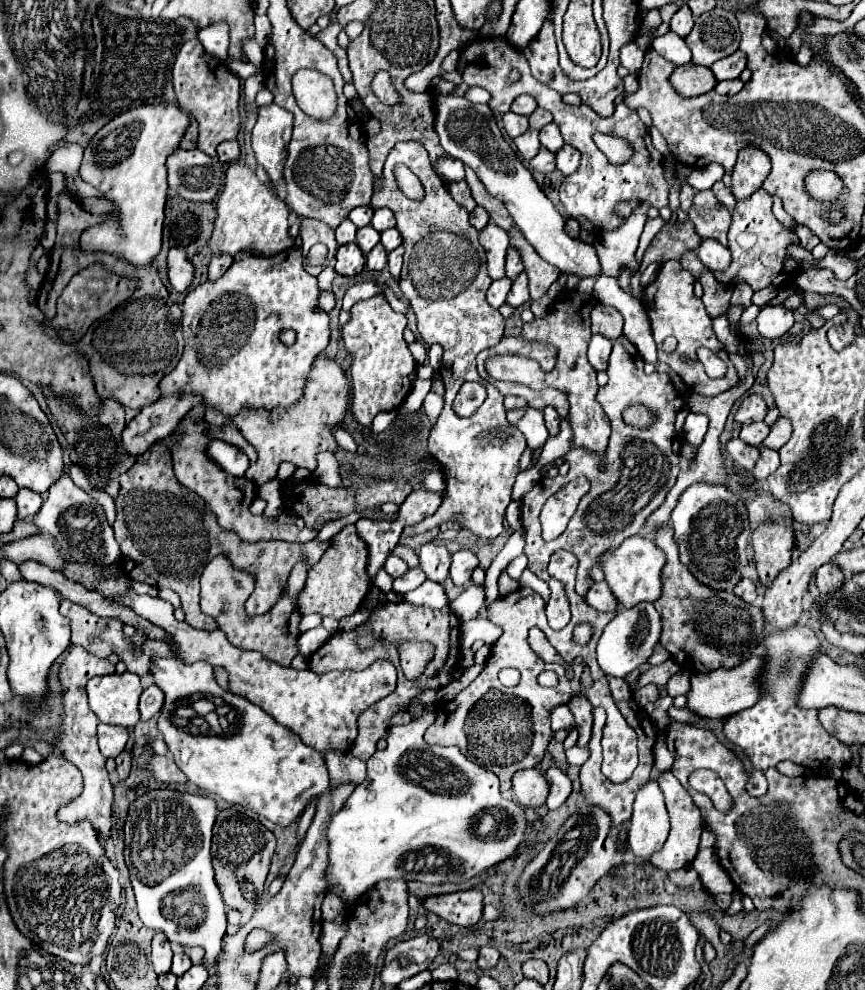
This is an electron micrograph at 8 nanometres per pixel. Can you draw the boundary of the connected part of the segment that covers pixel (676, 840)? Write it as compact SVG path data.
M671 771L661 773L657 782L664 794L670 820L670 831L668 833L669 837L667 837L667 841L665 841L665 845L663 845L663 849L661 849L659 853L655 853L649 861L651 861L655 867L659 867L659 869L665 869L665 871L677 871L677 869L681 869L681 867L691 865L691 861L693 861L695 855L697 855L699 835L701 835L701 831L703 831L701 815L699 815L697 805L691 801L687 789L673 777Z

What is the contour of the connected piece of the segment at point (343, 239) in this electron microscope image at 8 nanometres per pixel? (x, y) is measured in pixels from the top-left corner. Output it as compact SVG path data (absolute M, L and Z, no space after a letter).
M345 219L345 221L335 229L337 243L339 243L339 245L347 245L347 243L355 241L355 233L357 233L357 227L355 227L349 219Z

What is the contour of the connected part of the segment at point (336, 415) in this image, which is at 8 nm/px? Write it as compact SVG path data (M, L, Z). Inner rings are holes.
M319 355L315 361L309 383L305 387L305 393L299 403L295 403L289 409L277 409L273 413L265 409L243 409L237 417L229 419L221 415L215 409L205 409L205 421L209 425L223 425L223 423L235 423L243 437L255 447L257 461L249 465L245 479L249 479L255 485L263 485L277 475L277 467L281 461L289 461L297 467L307 467L313 471L315 467L315 455L317 451L337 451L337 443L329 431L327 425L339 425L343 421L343 415L349 405L349 383L341 371L341 367L335 361L329 361Z

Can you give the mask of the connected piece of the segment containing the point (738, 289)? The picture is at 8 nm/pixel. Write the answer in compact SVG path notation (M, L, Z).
M745 281L735 283L735 291L733 291L733 297L731 297L731 305L749 307L751 305L751 297L753 297L753 289Z

